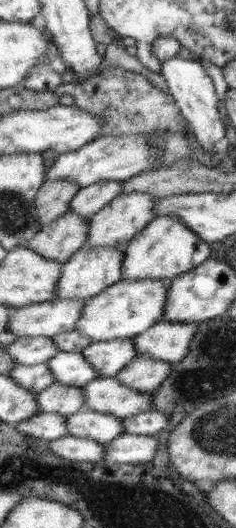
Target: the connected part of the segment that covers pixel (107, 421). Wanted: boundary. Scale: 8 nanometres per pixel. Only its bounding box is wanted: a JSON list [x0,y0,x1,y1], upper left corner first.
[67,409,125,444]

